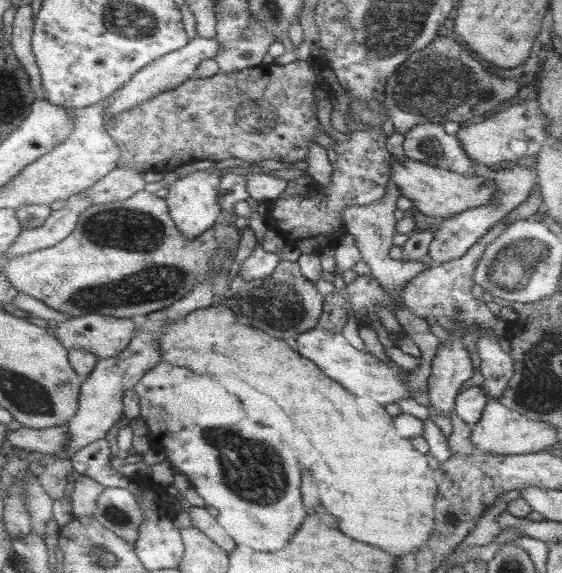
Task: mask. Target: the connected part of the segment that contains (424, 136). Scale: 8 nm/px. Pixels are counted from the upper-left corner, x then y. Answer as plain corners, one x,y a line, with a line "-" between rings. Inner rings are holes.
440,124
413,125
404,133
404,137
405,155
416,161
462,175
477,172
476,163
467,156
460,140
448,134

